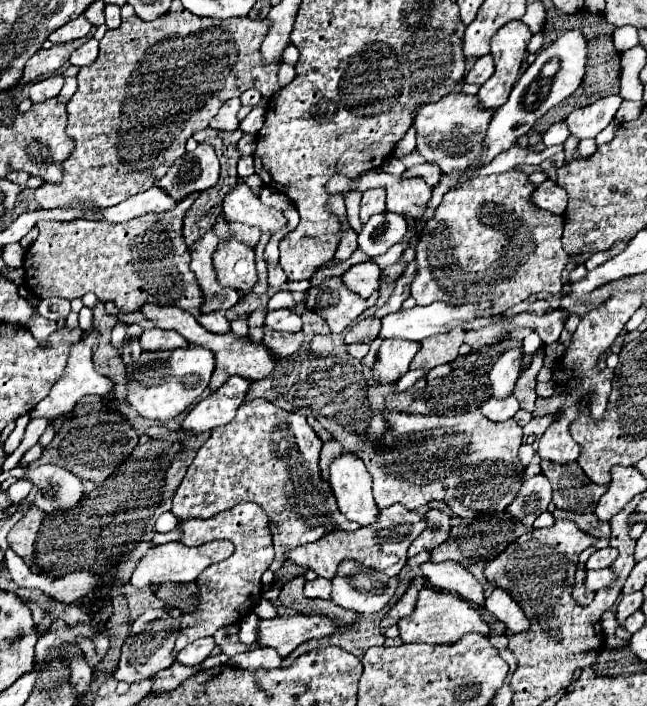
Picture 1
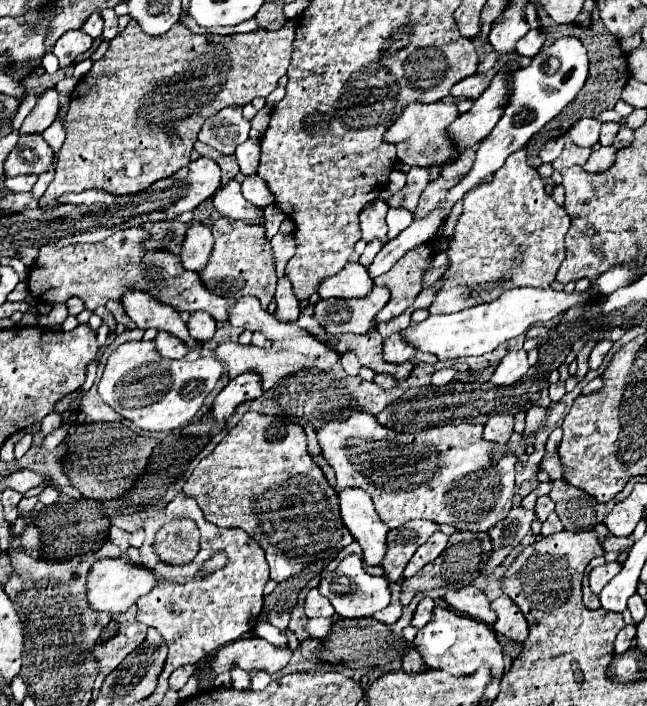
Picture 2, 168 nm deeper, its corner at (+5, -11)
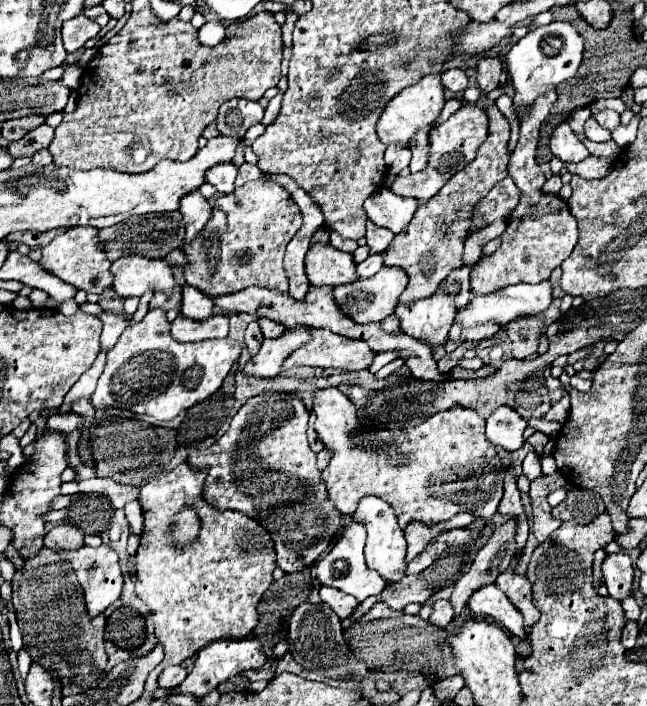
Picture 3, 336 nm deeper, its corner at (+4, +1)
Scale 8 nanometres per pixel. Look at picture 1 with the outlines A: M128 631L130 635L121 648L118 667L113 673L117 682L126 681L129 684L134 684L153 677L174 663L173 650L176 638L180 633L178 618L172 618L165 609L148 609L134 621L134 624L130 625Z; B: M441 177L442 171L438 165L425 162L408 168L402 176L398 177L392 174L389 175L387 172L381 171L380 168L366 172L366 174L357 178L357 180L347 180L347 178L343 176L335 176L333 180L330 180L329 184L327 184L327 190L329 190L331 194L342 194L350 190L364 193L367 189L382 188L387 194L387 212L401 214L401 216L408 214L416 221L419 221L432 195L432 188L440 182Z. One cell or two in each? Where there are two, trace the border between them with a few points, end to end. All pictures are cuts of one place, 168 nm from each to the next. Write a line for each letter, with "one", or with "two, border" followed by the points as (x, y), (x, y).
A: one
B: two, border (402, 175), (419, 176), (431, 188)

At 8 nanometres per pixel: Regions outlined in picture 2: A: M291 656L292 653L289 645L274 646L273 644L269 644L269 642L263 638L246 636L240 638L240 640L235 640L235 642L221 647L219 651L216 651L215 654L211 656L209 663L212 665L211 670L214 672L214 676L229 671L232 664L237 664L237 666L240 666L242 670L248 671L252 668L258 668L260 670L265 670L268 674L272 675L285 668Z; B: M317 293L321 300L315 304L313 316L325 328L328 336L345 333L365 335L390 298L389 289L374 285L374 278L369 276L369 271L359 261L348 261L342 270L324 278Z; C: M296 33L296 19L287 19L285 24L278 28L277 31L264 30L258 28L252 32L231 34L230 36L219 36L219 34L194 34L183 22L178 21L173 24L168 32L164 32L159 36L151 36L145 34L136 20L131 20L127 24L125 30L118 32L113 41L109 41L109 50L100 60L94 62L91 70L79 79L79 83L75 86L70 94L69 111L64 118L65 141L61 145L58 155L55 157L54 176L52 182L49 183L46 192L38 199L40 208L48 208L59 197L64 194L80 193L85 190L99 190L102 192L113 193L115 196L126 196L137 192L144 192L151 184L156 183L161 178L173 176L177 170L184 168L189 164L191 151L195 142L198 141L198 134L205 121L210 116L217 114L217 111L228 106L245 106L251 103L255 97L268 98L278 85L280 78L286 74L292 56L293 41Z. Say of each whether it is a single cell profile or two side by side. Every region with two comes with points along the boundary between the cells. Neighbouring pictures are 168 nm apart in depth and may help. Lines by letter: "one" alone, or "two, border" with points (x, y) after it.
A: one
B: two, border (374, 285), (364, 297), (339, 298), (332, 296), (321, 299)
C: one

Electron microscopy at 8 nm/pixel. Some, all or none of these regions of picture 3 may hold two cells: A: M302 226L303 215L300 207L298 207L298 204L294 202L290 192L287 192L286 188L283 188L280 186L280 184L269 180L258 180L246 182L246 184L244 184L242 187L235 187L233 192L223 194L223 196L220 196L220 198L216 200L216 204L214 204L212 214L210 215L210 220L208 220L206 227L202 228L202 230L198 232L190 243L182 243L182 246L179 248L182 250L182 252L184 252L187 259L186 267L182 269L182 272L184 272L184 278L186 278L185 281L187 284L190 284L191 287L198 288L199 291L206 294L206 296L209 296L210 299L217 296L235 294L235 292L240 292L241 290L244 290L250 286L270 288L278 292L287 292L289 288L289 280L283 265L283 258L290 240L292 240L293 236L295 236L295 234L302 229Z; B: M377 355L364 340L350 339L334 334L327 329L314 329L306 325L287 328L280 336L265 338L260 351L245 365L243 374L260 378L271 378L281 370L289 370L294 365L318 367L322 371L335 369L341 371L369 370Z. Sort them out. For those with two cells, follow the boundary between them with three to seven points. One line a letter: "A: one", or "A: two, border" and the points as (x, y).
A: one
B: two, border (310, 328), (311, 338), (298, 347), (281, 364), (281, 369)

